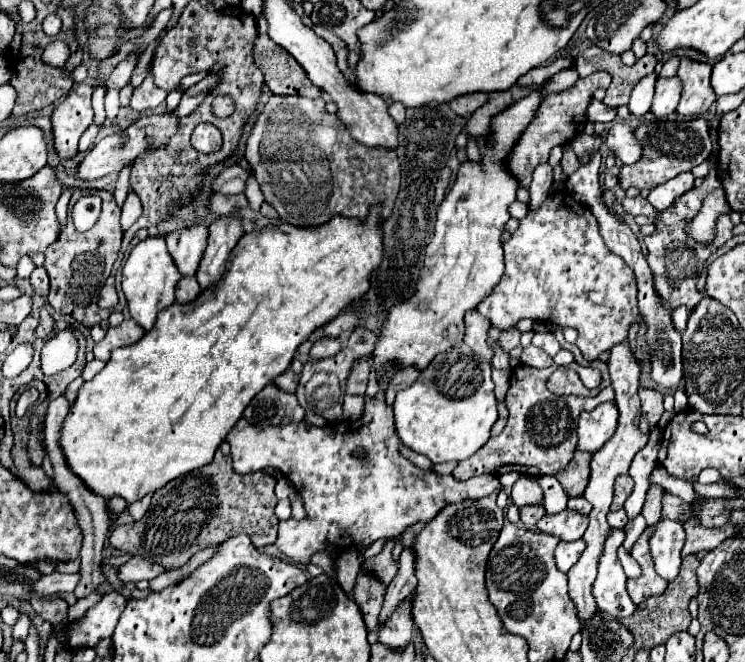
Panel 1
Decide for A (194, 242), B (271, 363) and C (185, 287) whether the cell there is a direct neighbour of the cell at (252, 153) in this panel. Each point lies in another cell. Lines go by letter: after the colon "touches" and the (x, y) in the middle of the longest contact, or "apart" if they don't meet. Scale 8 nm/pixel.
A: apart
B: touches (340, 215)
C: apart

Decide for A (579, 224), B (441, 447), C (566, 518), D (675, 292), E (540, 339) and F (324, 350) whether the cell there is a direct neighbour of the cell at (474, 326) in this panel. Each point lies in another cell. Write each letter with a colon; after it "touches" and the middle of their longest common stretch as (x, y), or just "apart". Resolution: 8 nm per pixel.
A: touches (484, 315)
B: touches (477, 355)
C: apart
D: apart
E: apart
F: apart

